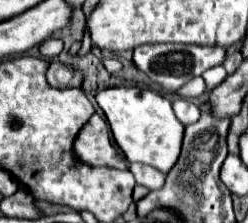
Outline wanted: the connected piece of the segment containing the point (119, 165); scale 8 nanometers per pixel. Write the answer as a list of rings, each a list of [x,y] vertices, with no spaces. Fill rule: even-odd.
[[[93,114],[89,122],[81,128],[81,132],[75,138],[73,152],[77,160],[87,162],[89,166],[107,166],[117,170],[127,168],[127,162],[111,142],[107,122],[99,114]]]

